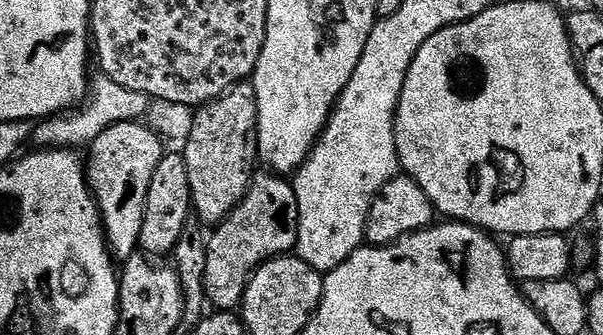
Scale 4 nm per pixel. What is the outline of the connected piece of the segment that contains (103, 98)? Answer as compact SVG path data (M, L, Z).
M101 75L95 76L85 103L71 111L59 113L39 120L30 130L30 141L35 150L39 149L73 149L85 150L108 127L121 121L142 121L145 118L148 98L136 91L128 91L128 87L120 87L120 83L112 83L112 79Z

